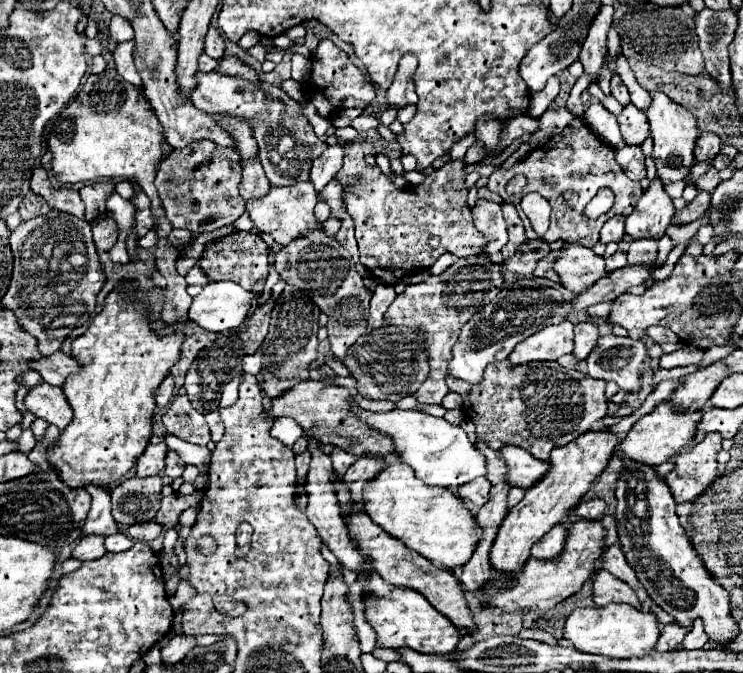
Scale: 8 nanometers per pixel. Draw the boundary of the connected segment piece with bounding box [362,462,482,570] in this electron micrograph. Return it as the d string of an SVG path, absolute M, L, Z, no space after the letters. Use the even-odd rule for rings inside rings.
M404 462L390 464L376 478L368 480L362 496L364 510L374 524L444 570L466 564L482 536L482 528L476 524L472 508L466 502L456 498L448 488L420 482Z

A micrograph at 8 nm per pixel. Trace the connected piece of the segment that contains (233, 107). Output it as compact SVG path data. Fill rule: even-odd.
M196 72L196 86L190 94L190 100L196 108L208 114L226 112L246 120L254 118L250 126L256 130L256 142L260 146L260 162L272 186L288 186L300 180L308 180L312 162L328 148L328 144L322 144L320 138L314 134L312 126L302 114L300 104L290 96L286 96L278 86L272 84L254 86L244 78L232 78L232 76L228 78L218 72Z

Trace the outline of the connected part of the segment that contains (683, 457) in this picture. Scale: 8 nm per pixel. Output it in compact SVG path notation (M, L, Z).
M706 434L702 442L676 456L674 472L666 474L676 502L698 498L718 476L716 456L722 450L720 434Z

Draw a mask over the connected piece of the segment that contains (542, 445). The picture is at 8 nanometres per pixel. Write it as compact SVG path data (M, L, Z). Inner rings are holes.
M502 360L486 366L480 384L468 384L450 374L446 376L446 384L452 392L462 396L462 412L474 422L478 440L484 440L492 450L514 444L528 450L538 460L548 460L554 446L572 442L606 416L606 382L564 368L558 362L512 366L508 360Z

